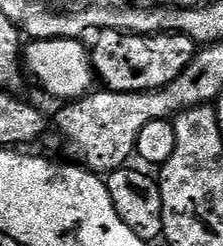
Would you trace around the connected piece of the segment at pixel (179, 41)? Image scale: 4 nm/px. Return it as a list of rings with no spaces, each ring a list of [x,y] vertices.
[[[106,32],[97,45],[92,45],[93,68],[98,81],[101,80],[110,92],[158,92],[182,76],[196,59],[199,45],[191,38],[176,34],[160,36],[131,36],[128,32]]]

